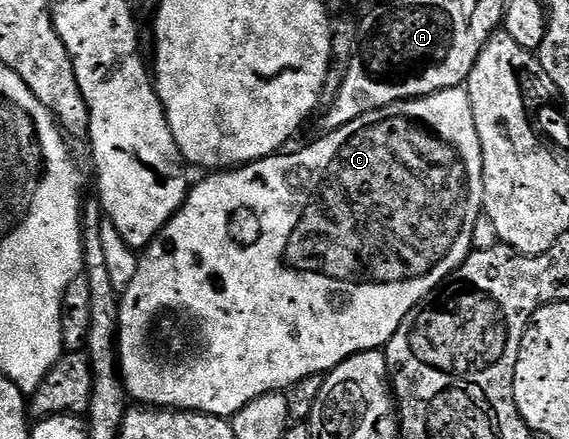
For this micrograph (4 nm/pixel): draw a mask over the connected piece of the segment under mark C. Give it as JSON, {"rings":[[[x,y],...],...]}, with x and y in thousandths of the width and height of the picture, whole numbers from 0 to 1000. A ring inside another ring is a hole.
{"rings":[[[817,198],[763,210],[733,228],[705,228],[689,241],[654,251],[612,278],[612,287],[598,287],[598,296],[561,312],[554,328],[525,346],[504,344],[441,374],[402,387],[376,387],[357,399],[362,403],[329,435],[327,458],[255,565],[253,581],[243,595],[239,633],[213,658],[207,686],[204,818],[214,877],[221,882],[221,900],[230,913],[278,934],[364,938],[369,948],[392,952],[413,948],[429,925],[436,925],[436,916],[443,916],[443,907],[457,907],[473,893],[496,893],[557,847],[576,852],[592,829],[603,829],[613,811],[624,811],[629,802],[670,795],[689,761],[696,761],[714,718],[819,595],[833,565],[833,517],[851,476],[847,335]],[[684,474],[699,474],[699,540],[687,556],[671,547],[678,528],[664,519],[664,501],[684,497]],[[571,665],[587,681],[594,702],[559,702],[566,692],[559,674]]]}

